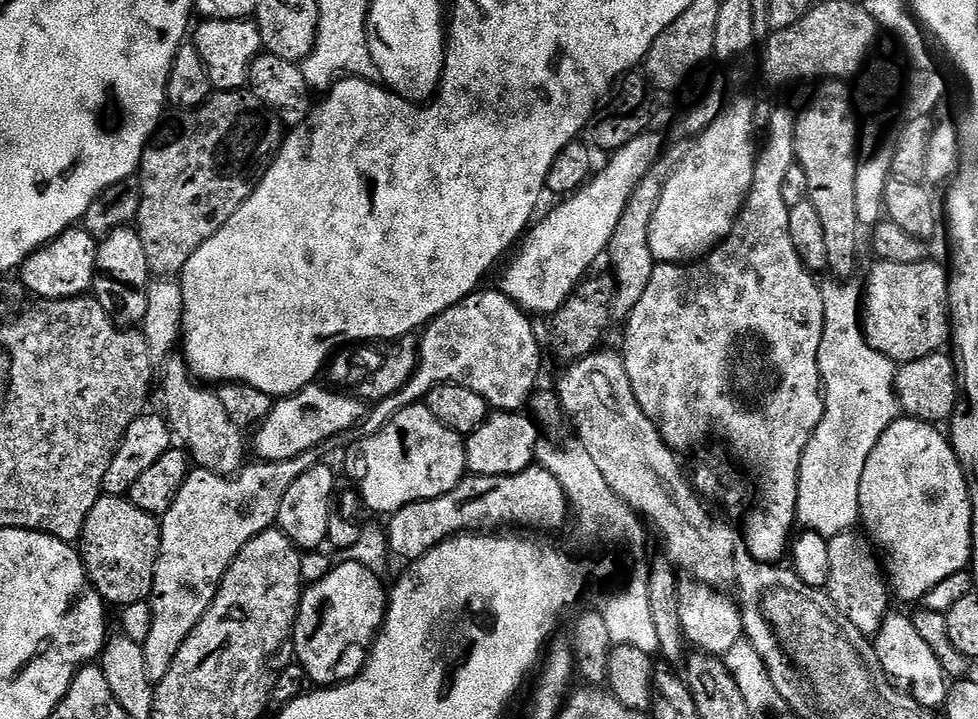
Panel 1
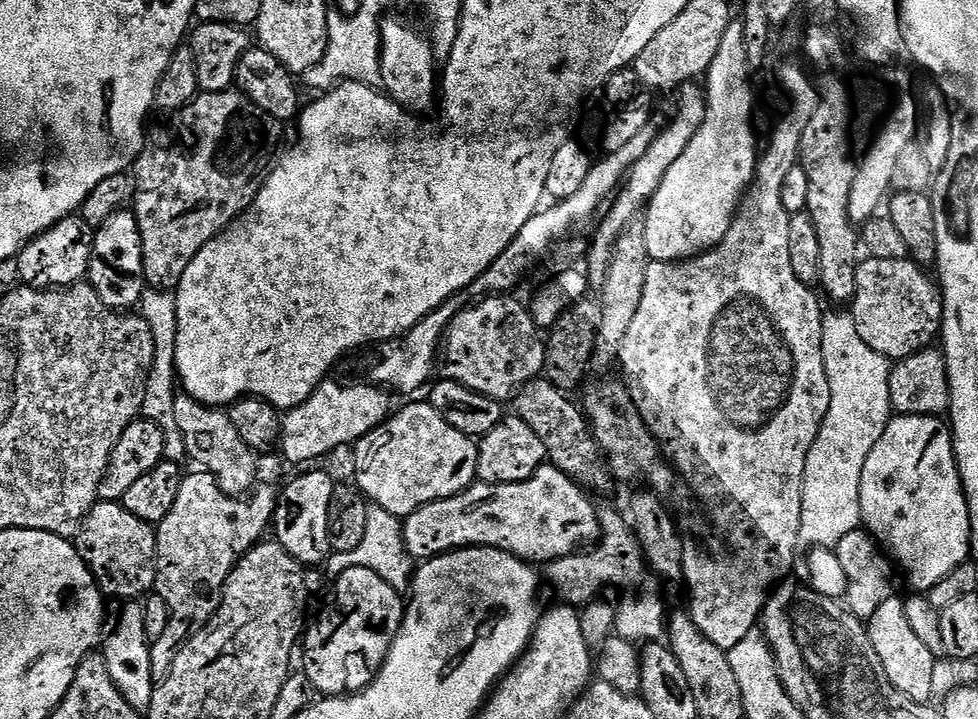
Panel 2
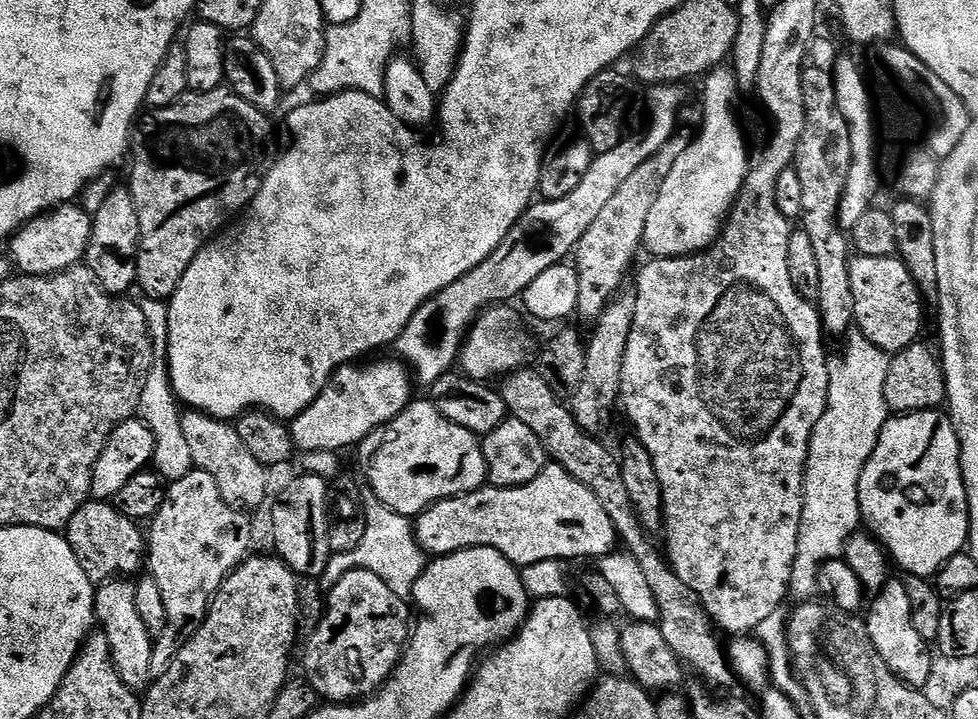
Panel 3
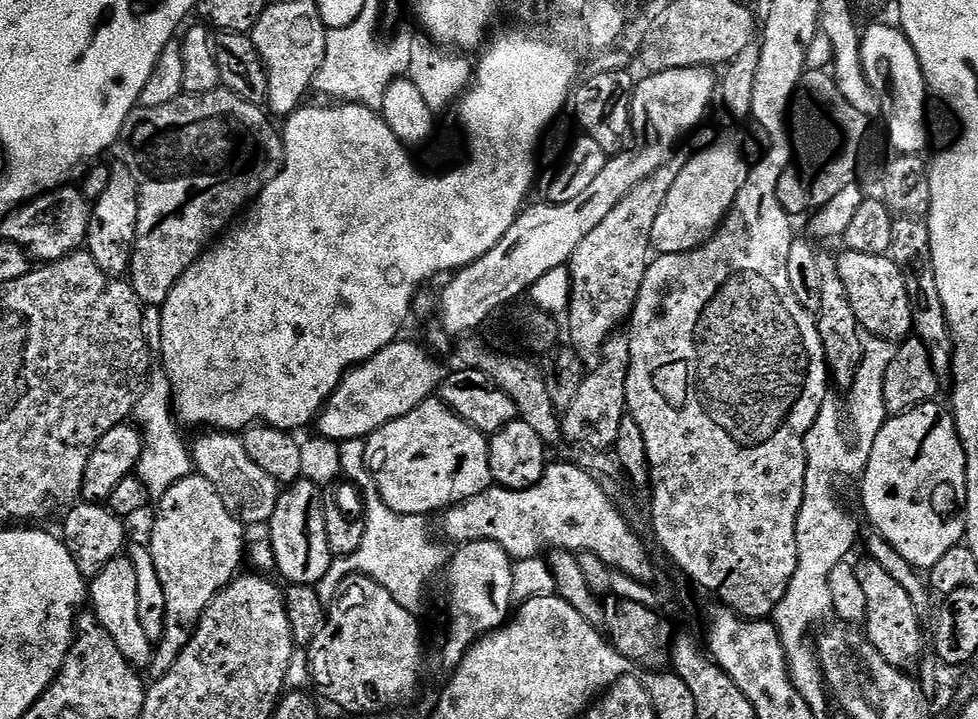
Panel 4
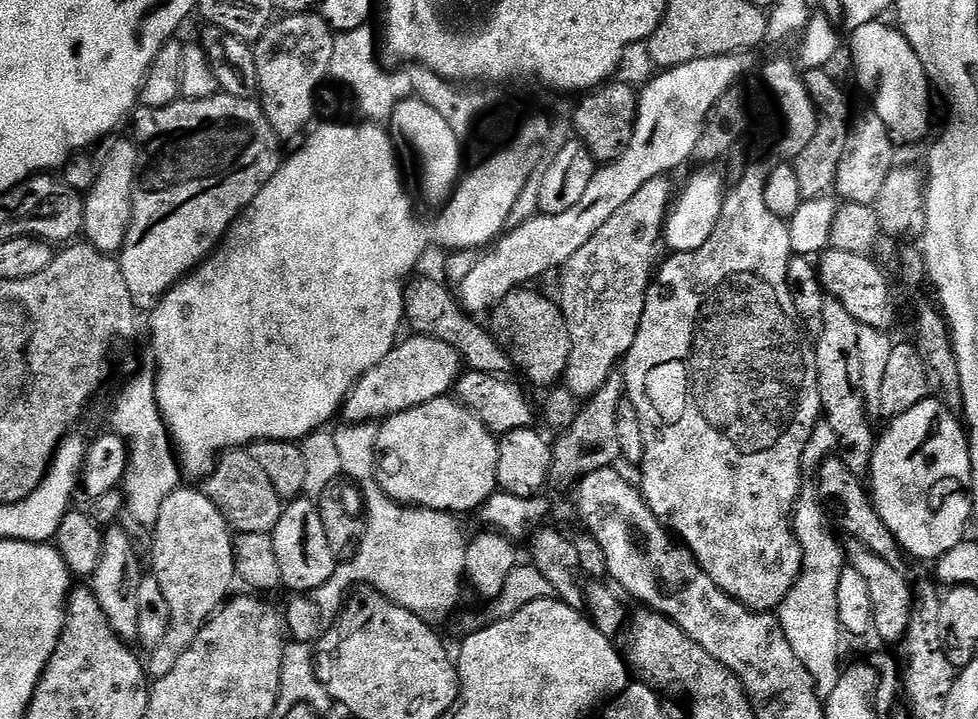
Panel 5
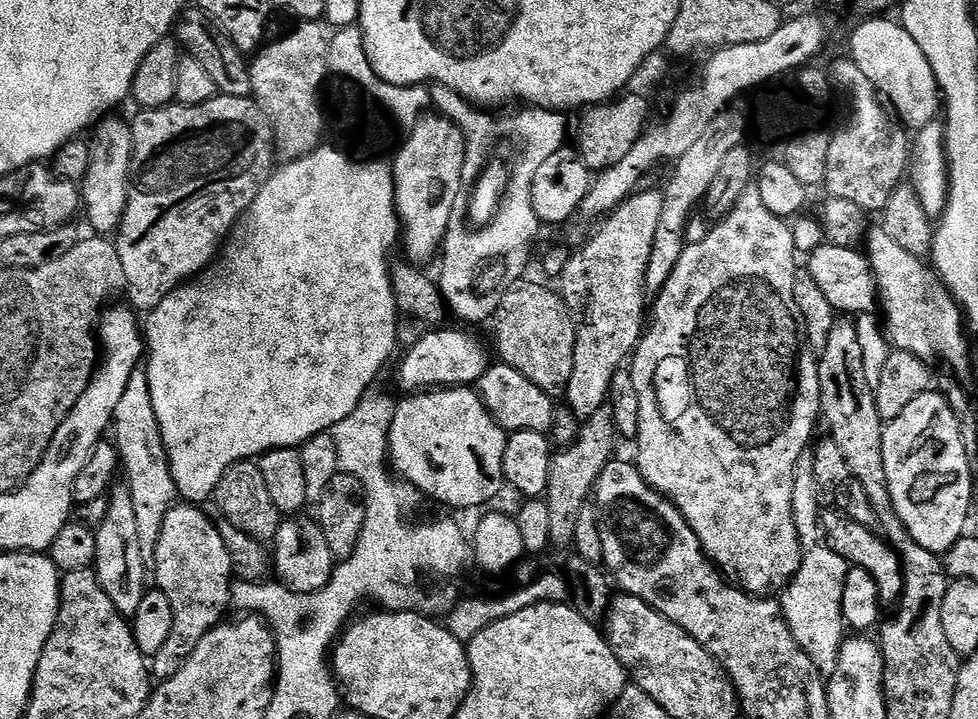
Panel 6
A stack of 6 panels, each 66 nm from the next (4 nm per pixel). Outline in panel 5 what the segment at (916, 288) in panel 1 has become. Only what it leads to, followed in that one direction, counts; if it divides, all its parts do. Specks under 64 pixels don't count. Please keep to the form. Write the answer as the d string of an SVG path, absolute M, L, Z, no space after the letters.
M829 247L819 257L818 271L825 293L831 299L842 302L842 306L854 314L860 325L887 333L896 324L896 304L892 301L892 288L888 285L887 274L872 259L871 255L846 254L846 250Z

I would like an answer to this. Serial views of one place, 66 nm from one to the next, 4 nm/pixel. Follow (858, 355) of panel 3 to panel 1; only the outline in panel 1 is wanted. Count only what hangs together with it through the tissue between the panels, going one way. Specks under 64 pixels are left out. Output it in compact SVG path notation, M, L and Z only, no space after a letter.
M828 278L828 281L823 281L822 287L820 289L820 293L822 294L822 302L824 303L824 329L822 330L822 342L820 343L820 349L818 350L818 366L820 367L820 378L822 381L822 391L824 393L824 416L818 422L818 426L814 430L814 434L810 438L810 442L806 446L806 450L802 454L802 462L800 463L800 485L798 486L798 506L796 507L796 518L797 521L807 531L817 532L820 536L825 538L831 538L833 536L837 536L838 534L842 534L843 532L855 529L857 527L859 518L860 518L860 503L858 502L858 494L860 493L860 483L862 482L862 470L866 466L866 462L870 458L870 454L872 453L872 447L876 445L877 440L879 440L880 435L893 424L898 418L898 401L896 399L896 370L897 365L890 358L886 358L882 354L878 354L878 350L874 350L874 346L870 346L866 342L866 338L864 337L864 330L862 327L862 288L859 283L852 284L856 282L837 282L835 279Z

